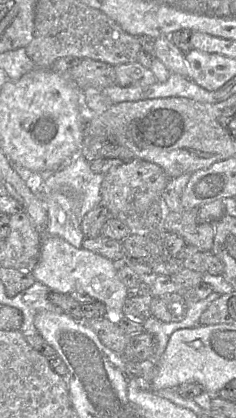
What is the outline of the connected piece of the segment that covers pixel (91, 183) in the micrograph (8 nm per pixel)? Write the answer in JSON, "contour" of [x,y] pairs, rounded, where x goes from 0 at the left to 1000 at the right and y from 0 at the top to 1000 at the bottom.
{"contour":[[[352,371],[322,376],[288,397],[216,411],[97,411],[106,433],[144,464],[191,488],[203,512],[195,557],[246,565],[322,593],[347,593],[360,569],[343,533],[356,517],[428,488],[428,440],[445,416],[398,414],[381,388]]]}

